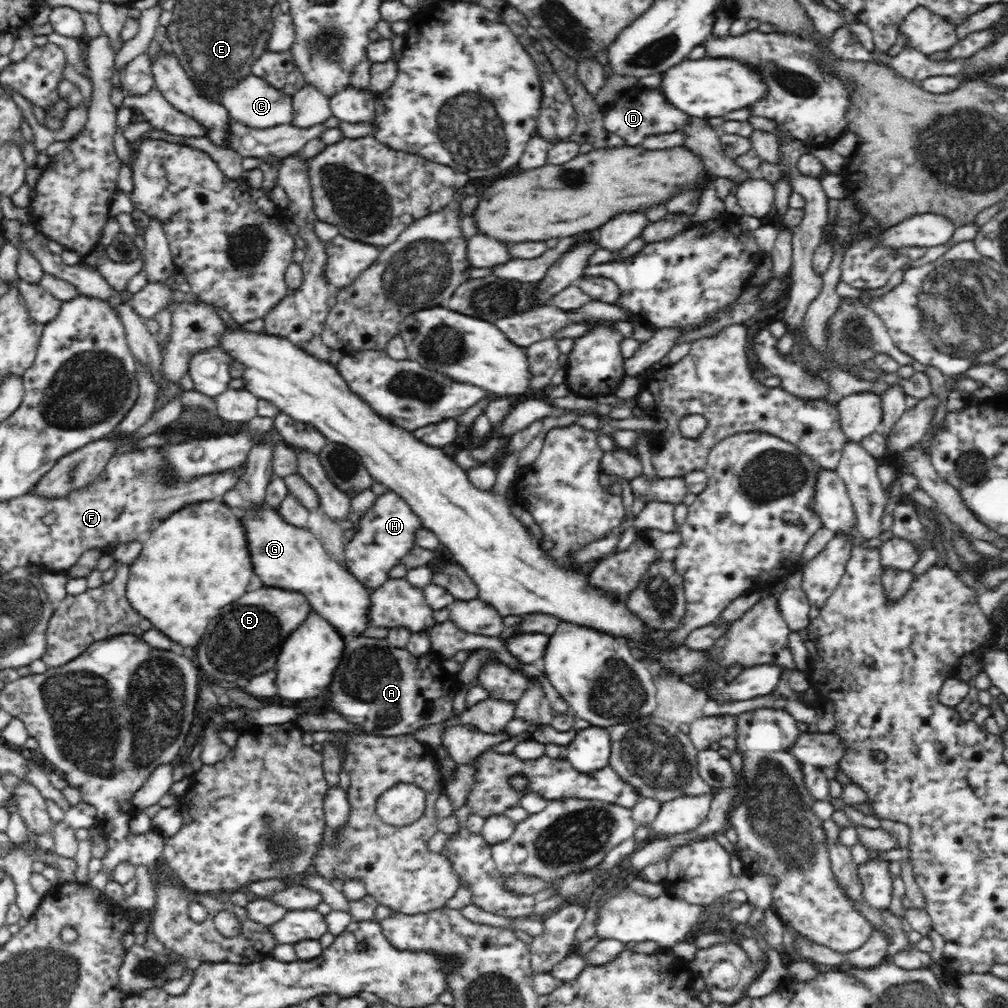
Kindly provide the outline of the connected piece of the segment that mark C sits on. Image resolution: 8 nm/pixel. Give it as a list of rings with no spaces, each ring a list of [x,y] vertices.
[[[250,74],[238,84],[237,88],[230,88],[222,96],[223,107],[229,112],[229,116],[236,122],[252,129],[268,129],[280,124],[288,124],[293,117],[293,100],[291,95],[284,93],[282,89],[274,88],[261,77]]]

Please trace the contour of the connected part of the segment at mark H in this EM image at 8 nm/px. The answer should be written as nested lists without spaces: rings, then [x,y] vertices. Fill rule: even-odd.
[[[390,490],[377,497],[373,508],[366,515],[360,512],[359,519],[358,525],[348,525],[355,530],[359,526],[359,531],[345,547],[346,565],[360,583],[373,590],[384,586],[389,579],[388,572],[415,547],[415,532],[422,528],[422,523],[404,498]]]

